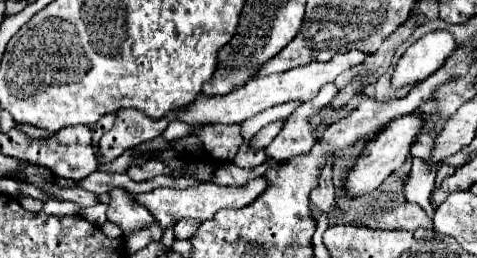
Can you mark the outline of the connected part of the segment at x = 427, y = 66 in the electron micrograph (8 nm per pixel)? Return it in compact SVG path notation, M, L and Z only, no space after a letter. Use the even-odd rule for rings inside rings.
M434 31L424 35L420 41L410 45L406 53L400 57L390 79L392 89L416 85L424 81L428 75L436 73L444 65L446 57L450 57L454 47L454 37L446 31Z

